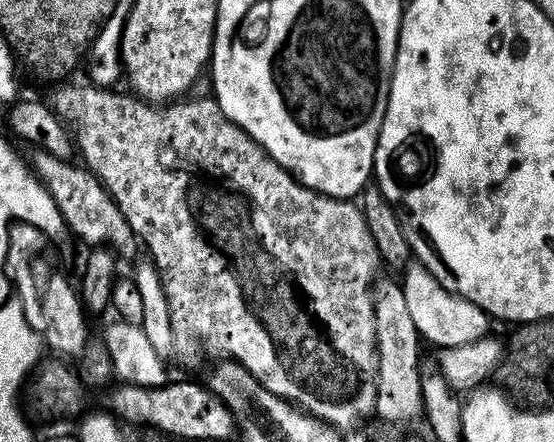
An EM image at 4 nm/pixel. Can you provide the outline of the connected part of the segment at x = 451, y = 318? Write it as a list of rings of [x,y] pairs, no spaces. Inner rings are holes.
[[[408,263],[403,269],[403,275],[405,280],[400,281],[402,292],[407,300],[407,307],[411,310],[415,330],[426,345],[437,344],[438,349],[467,346],[490,335],[491,317],[482,308],[475,306],[475,302],[467,302],[467,298],[447,290],[437,281],[435,274],[428,272],[423,265]]]

